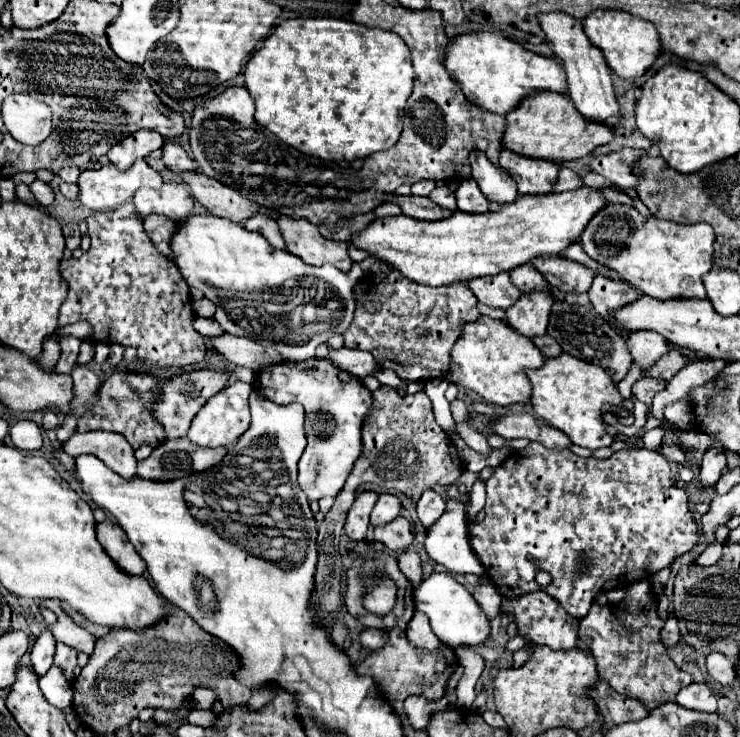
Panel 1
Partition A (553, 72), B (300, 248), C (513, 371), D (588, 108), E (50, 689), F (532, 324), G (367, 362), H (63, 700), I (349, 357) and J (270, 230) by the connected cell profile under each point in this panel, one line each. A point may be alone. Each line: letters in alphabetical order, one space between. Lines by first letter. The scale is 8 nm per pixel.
A
B
C
D
E H
F
G I
J

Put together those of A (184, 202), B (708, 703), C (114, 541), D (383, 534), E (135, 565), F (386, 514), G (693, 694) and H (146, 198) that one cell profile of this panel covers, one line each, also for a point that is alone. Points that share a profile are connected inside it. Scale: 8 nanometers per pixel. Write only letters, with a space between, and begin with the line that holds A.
A H
B G
C E
D
F

